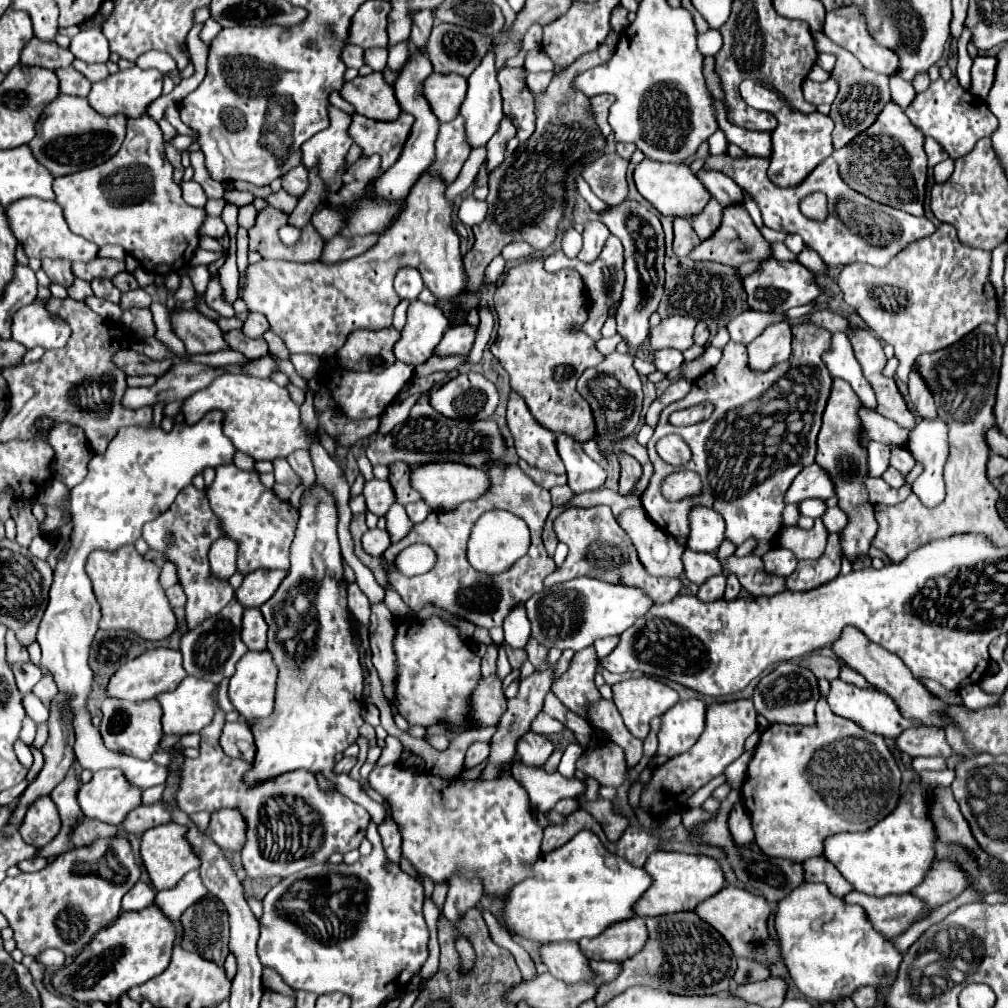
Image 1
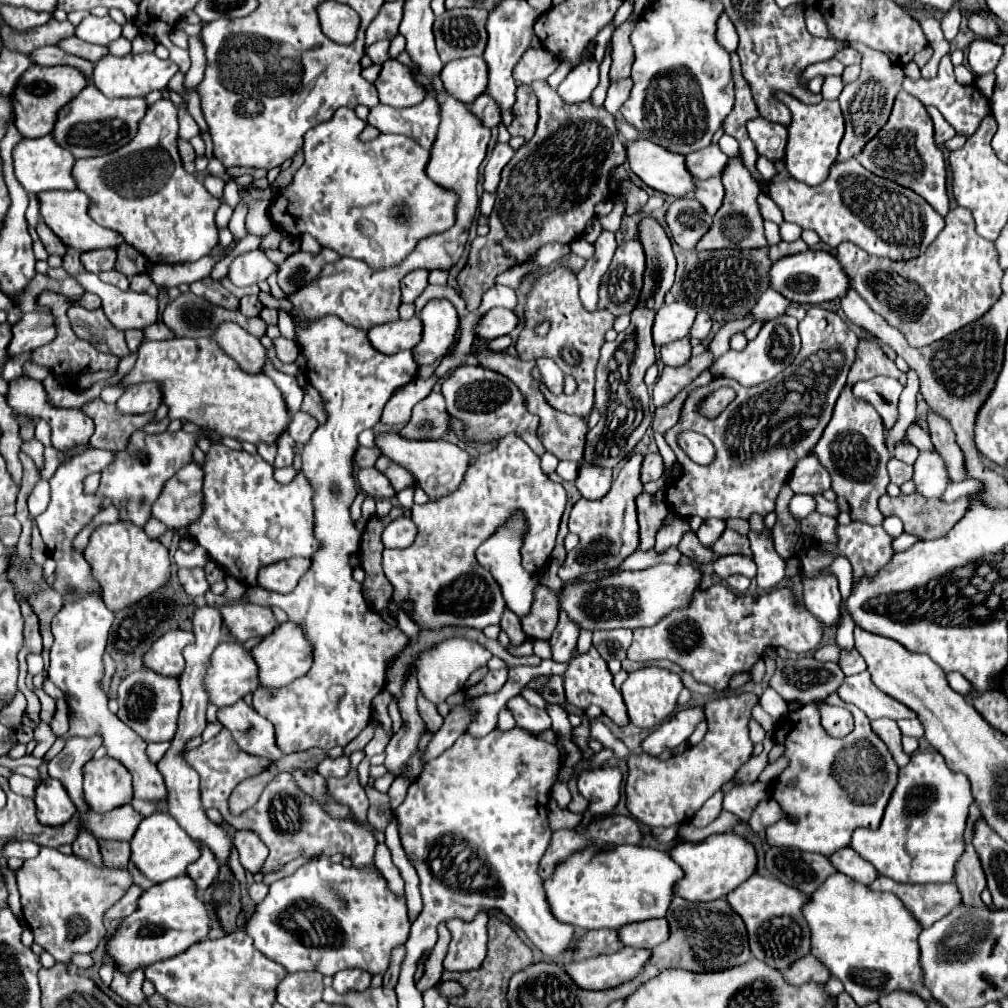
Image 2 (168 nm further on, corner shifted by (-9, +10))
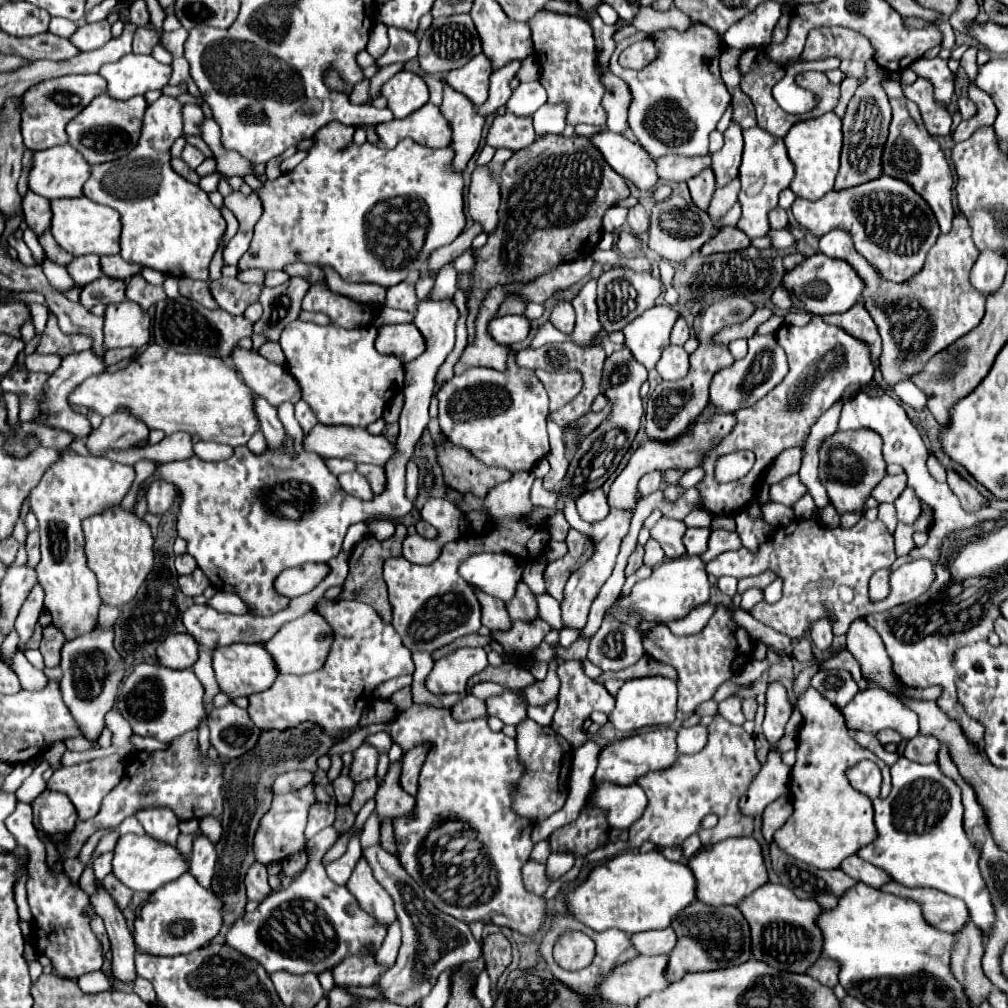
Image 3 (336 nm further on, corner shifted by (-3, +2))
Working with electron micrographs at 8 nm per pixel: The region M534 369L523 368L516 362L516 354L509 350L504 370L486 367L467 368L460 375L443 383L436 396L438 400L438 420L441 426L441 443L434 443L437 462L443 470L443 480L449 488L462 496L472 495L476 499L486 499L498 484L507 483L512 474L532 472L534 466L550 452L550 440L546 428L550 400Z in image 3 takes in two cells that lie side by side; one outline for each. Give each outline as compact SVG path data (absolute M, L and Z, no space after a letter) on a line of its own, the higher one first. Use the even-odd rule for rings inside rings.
M509 350L504 370L486 367L467 368L460 375L443 383L436 396L438 420L442 435L459 446L470 449L478 460L492 467L506 468L512 474L532 472L534 466L550 452L550 440L546 428L550 400L534 369L523 368L516 362L516 354Z
M442 435L441 443L434 443L437 452L437 462L443 470L443 480L449 488L460 492L462 496L472 495L476 499L486 499L490 491L498 487L498 484L507 483L512 477L512 472L506 468L492 467L483 464L478 457L471 453L470 449L459 446L448 440L446 435Z

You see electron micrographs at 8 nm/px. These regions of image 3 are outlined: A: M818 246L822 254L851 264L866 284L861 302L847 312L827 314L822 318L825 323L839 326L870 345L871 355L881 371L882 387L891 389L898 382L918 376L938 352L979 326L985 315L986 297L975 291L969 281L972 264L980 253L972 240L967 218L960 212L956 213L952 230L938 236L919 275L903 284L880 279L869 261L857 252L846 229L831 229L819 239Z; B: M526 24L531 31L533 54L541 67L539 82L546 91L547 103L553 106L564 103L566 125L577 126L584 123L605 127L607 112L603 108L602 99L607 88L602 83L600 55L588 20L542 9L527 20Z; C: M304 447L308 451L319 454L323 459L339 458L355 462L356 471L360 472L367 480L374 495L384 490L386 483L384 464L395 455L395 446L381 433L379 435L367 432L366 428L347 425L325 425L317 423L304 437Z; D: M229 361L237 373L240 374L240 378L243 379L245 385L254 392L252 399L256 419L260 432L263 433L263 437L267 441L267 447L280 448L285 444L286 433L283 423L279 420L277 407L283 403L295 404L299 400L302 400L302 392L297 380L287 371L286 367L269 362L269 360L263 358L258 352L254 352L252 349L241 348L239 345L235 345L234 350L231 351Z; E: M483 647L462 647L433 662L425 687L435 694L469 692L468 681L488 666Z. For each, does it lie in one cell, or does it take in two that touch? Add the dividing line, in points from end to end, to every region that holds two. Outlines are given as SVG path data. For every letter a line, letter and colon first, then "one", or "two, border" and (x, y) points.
A: two, border (862, 300), (880, 336), (881, 350), (878, 355), (878, 362)
B: one
C: two, border (356, 465), (359, 462), (364, 462), (383, 467)
D: two, border (254, 395), (261, 395), (276, 409)
E: one

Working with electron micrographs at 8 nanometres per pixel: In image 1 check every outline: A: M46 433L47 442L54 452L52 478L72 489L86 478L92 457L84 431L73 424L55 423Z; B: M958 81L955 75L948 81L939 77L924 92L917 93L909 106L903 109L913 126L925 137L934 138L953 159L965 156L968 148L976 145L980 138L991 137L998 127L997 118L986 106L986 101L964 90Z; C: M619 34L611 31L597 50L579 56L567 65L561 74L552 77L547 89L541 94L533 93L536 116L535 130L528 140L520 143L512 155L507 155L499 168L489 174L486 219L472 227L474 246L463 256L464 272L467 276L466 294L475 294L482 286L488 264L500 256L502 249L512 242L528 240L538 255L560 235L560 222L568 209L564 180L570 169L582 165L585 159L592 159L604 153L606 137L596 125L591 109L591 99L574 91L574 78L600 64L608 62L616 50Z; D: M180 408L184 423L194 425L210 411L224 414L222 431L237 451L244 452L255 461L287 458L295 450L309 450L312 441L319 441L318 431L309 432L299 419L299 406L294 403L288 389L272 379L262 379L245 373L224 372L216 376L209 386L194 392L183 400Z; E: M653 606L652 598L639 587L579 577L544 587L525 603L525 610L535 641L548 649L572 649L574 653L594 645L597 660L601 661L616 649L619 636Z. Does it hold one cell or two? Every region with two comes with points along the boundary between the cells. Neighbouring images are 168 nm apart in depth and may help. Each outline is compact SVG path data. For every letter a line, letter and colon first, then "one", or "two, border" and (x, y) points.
A: one
B: one
C: one
D: one
E: two, border (618, 637), (607, 635), (598, 638), (593, 644)

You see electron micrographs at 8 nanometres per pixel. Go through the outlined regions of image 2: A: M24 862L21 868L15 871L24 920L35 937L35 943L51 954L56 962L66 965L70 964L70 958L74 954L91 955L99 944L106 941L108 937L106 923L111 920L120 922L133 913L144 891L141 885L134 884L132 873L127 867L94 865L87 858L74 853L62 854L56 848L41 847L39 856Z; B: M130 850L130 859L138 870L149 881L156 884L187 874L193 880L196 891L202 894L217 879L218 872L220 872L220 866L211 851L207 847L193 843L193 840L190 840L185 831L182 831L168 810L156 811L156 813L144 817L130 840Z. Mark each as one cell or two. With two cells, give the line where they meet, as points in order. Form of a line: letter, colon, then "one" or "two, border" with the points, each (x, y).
A: two, border (133, 882), (127, 891), (104, 914), (103, 919), (106, 922)
B: two, border (201, 846), (199, 848), (201, 854), (186, 868), (186, 873)

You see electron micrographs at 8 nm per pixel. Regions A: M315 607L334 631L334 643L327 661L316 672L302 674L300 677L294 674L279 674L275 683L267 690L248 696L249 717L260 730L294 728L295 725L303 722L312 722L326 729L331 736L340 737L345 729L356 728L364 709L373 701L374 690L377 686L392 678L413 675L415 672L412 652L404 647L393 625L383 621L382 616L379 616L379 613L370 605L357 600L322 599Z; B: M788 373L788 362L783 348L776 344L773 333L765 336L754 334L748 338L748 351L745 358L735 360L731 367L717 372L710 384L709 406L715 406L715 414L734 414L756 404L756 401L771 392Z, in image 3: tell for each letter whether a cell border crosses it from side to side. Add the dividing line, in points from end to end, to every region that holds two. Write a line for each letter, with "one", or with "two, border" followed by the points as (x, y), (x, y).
A: one
B: one

